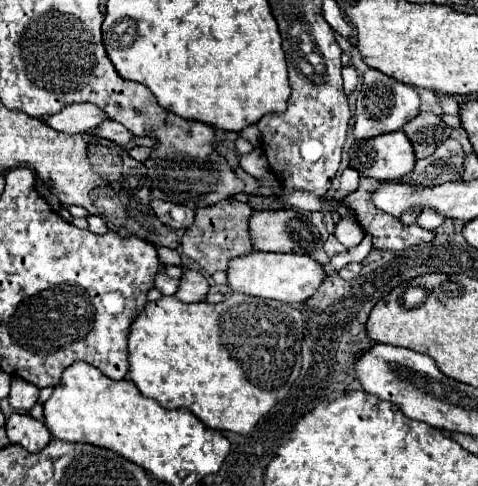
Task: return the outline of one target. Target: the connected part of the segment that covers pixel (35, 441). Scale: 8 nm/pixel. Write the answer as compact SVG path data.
M15 412L5 424L5 432L11 444L19 444L29 452L39 452L51 440L51 432L41 420L31 418L29 414Z

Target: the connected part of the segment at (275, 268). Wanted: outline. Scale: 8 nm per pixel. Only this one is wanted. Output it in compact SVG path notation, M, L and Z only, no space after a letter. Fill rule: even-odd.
M253 250L249 256L239 256L229 262L227 286L229 292L241 292L257 298L269 298L299 306L311 298L325 278L325 270L307 254L267 254Z

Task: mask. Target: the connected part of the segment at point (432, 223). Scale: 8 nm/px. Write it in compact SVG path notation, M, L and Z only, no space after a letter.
M429 210L429 212L421 212L415 222L417 222L417 226L421 226L425 230L435 230L443 224L443 216L441 214L437 216L433 210Z

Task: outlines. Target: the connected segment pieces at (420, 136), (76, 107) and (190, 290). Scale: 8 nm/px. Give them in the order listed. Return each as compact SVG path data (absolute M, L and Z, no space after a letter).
M419 112L403 126L403 132L411 140L417 158L431 156L451 136L451 128L445 124L443 116L435 112Z
M79 102L79 104L69 104L65 106L59 114L55 116L43 116L43 120L65 134L79 134L79 132L91 132L97 128L97 124L105 122L107 116L97 108L95 104L89 102Z
M185 268L183 276L179 280L179 290L175 292L175 298L181 302L201 302L201 300L205 300L207 290L209 290L207 278L197 270Z

